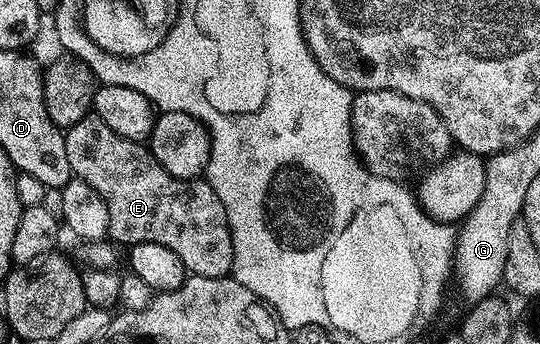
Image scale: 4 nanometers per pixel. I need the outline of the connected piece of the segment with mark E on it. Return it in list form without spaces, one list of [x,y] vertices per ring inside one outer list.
[[[94,113],[82,117],[78,125],[67,128],[64,131],[64,140],[66,157],[70,157],[73,176],[90,185],[105,202],[109,214],[107,234],[109,240],[113,239],[116,243],[124,243],[123,245],[133,243],[166,245],[166,249],[170,249],[182,260],[185,269],[198,277],[222,279],[232,275],[234,245],[226,209],[222,201],[218,201],[218,193],[214,193],[208,182],[170,177],[170,173],[166,173],[166,169],[158,165],[151,150],[143,142],[114,133],[114,129],[110,129],[110,125],[106,125],[106,121],[102,121]]]

